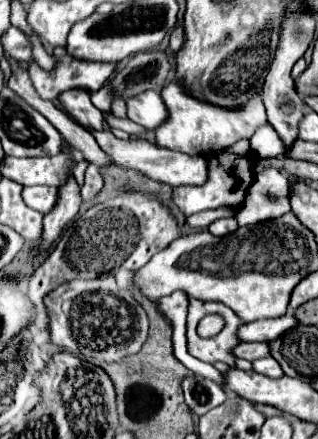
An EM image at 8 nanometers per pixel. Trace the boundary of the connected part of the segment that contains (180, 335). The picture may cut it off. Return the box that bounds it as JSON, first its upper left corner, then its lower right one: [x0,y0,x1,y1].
[158,293,222,383]

